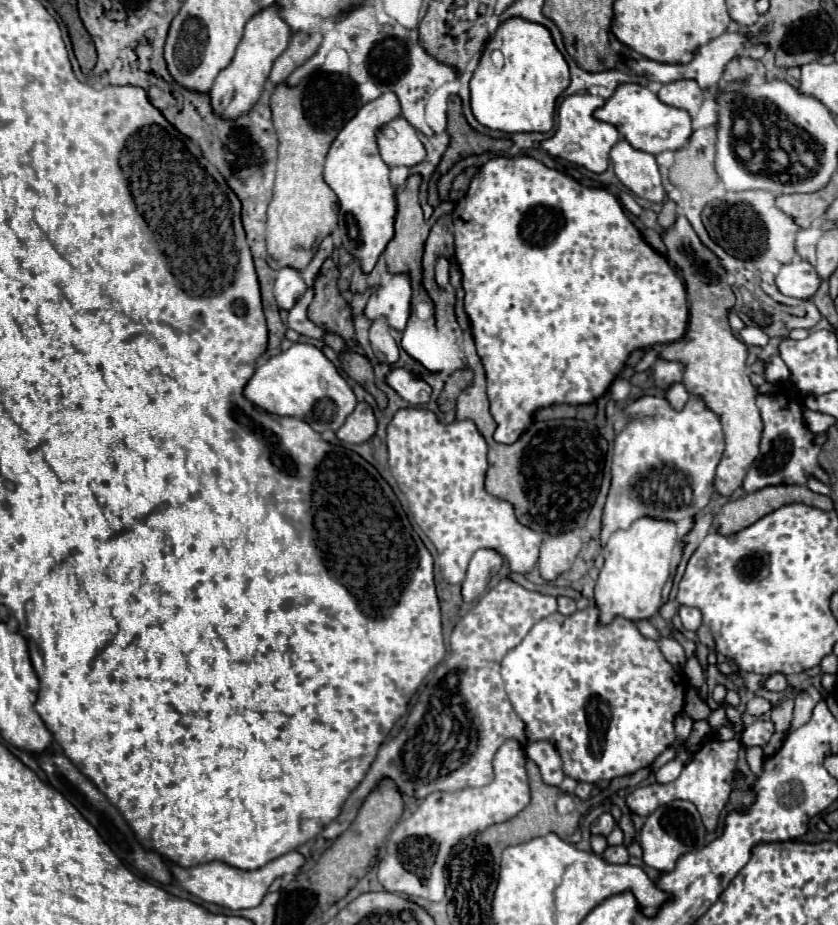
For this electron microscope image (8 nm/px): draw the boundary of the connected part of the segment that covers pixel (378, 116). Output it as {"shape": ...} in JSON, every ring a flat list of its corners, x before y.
{"shape":[[384,93,372,103,366,103,338,133,332,141,324,163,324,181,338,195,340,217,338,217,338,239,342,247,360,261,360,269,370,273,394,237,396,197,394,187,388,179,390,167,382,161,374,133,400,115,400,103,396,93]]}

